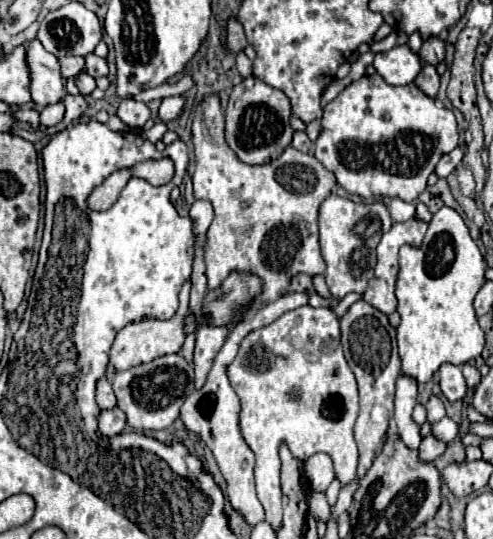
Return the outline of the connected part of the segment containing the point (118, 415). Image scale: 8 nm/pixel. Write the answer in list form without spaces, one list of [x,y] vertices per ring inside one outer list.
[[[119,407],[101,411],[99,415],[99,431],[105,437],[113,437],[125,429],[125,413]]]

